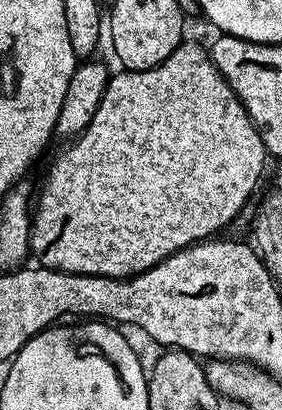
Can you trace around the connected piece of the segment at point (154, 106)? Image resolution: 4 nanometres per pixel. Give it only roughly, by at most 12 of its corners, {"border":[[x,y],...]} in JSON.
{"border":[[211,53],[113,73],[35,199],[47,270],[131,278],[266,151]]}

